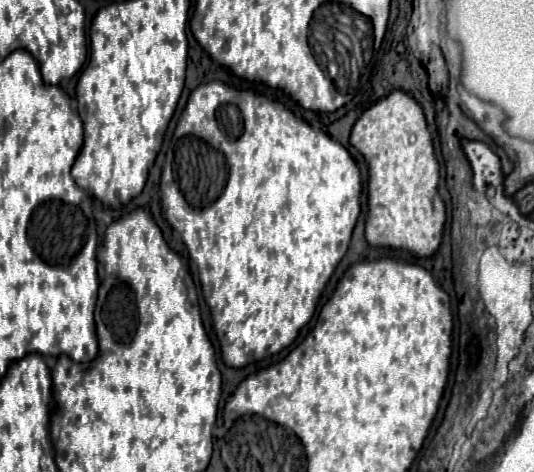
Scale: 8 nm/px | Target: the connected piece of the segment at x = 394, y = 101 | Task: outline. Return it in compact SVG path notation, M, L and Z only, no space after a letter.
M394 90L370 106L354 124L350 144L368 162L368 220L366 242L408 250L418 258L434 254L442 240L444 202L438 196L439 163L420 104L406 92Z

